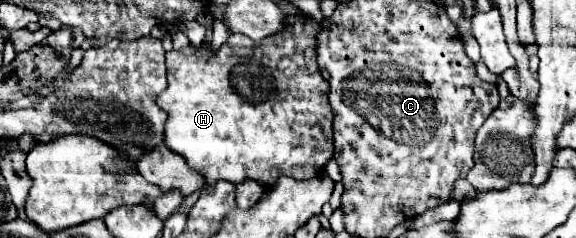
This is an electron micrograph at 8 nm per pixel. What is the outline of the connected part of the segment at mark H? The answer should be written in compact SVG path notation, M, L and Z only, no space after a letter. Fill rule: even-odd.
M304 16L292 18L290 30L268 36L260 44L244 34L232 34L220 50L210 50L206 44L198 48L190 44L188 48L166 54L168 88L156 98L158 106L168 114L164 142L172 152L184 156L186 162L204 176L206 184L212 186L218 180L238 184L250 178L270 188L280 176L296 180L314 178L332 158L334 142L328 82L316 64L318 34L322 28L318 22L310 22L308 28L304 20Z

